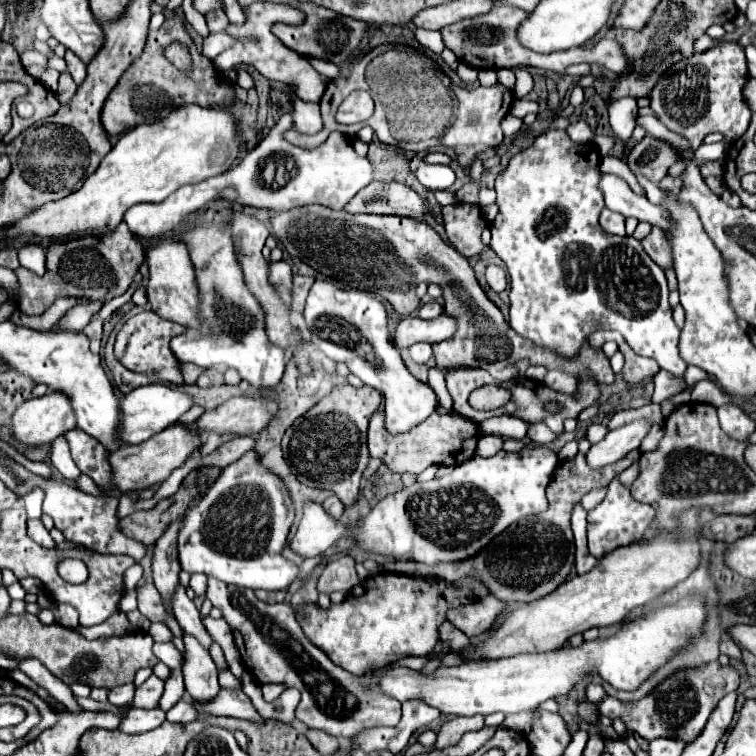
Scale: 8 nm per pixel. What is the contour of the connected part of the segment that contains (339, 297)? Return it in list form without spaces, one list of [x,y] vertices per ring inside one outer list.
[[[322,279],[314,281],[306,299],[304,319],[312,333],[312,341],[324,355],[328,355],[332,361],[346,363],[354,375],[384,395],[388,431],[404,433],[408,427],[422,423],[436,411],[438,397],[434,389],[416,379],[404,365],[400,353],[390,345],[384,303],[380,303],[372,293],[358,289],[344,291]]]

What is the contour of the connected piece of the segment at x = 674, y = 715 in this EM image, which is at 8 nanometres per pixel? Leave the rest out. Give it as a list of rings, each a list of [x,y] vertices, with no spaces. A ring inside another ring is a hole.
[[[720,663],[678,669],[640,701],[624,703],[616,697],[604,697],[600,703],[600,713],[610,719],[620,717],[632,733],[638,733],[648,741],[658,737],[678,737],[690,743],[704,729],[704,723],[708,721],[716,703],[730,691],[736,691],[738,683],[740,675],[732,667],[722,667]],[[704,667],[708,667],[708,671],[704,671]]]

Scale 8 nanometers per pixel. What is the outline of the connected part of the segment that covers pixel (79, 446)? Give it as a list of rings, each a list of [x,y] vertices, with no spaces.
[[[72,429],[66,433],[66,439],[70,443],[70,453],[74,463],[78,465],[78,469],[82,473],[86,473],[88,477],[94,479],[94,483],[98,487],[102,487],[104,491],[114,491],[108,483],[110,483],[110,463],[108,463],[108,449],[92,435],[80,431],[80,429]]]

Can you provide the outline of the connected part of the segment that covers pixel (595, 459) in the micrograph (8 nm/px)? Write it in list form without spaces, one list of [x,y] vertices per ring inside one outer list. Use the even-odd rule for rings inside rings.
[[[634,421],[620,429],[608,431],[600,443],[594,443],[586,453],[586,463],[590,469],[600,469],[622,459],[628,451],[638,449],[640,441],[646,437],[650,421]]]

